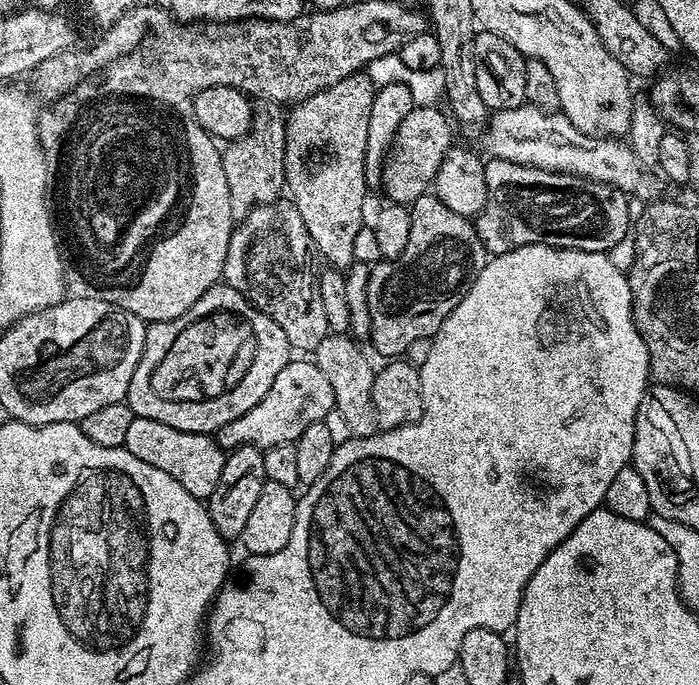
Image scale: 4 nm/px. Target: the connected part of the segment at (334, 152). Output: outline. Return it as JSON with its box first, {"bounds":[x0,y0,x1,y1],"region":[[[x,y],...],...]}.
{"bounds":[284,74,377,270],"region":[[[357,74],[355,76],[347,76],[342,78],[342,82],[338,82],[334,86],[330,86],[325,92],[314,94],[310,98],[301,100],[291,105],[290,111],[286,116],[286,142],[284,143],[284,186],[287,195],[292,201],[292,205],[298,210],[298,214],[302,214],[302,222],[306,222],[306,230],[310,234],[315,251],[325,256],[327,263],[331,267],[347,270],[354,263],[354,237],[358,235],[358,230],[365,227],[364,220],[364,199],[370,195],[370,189],[366,178],[364,177],[364,159],[366,158],[366,150],[368,149],[368,135],[370,134],[370,110],[374,106],[374,98],[377,89],[374,87],[371,78],[367,74]]]}

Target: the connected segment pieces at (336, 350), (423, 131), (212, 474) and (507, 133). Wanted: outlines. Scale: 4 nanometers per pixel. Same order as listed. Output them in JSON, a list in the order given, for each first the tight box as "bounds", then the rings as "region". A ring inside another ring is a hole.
[{"bounds":[314,334,381,437],"region":[[[329,334],[318,342],[314,353],[314,362],[322,374],[326,374],[330,382],[330,390],[334,390],[335,415],[340,415],[340,420],[349,428],[353,437],[374,436],[381,431],[378,426],[378,417],[374,410],[374,378],[376,372],[370,361],[364,357],[364,352],[351,335]]]},{"bounds":[382,106,454,206],"region":[[[414,106],[410,110],[410,114],[406,114],[406,118],[402,118],[402,126],[398,126],[396,141],[392,143],[392,148],[388,151],[388,158],[384,162],[384,179],[382,181],[382,192],[385,192],[392,199],[389,201],[393,205],[411,206],[418,198],[422,198],[435,185],[438,168],[442,166],[446,154],[454,147],[454,141],[452,141],[453,125],[450,123],[449,117],[443,111],[440,113],[439,110],[440,108],[436,106]]]},{"bounds":[123,416,226,502],"region":[[[133,416],[123,447],[130,450],[134,458],[142,458],[142,462],[150,462],[150,466],[166,470],[166,474],[170,474],[174,482],[178,482],[195,500],[201,502],[207,501],[214,494],[222,478],[226,452],[207,432],[183,432],[150,418]]]},{"bounds":[486,102,645,194],"region":[[[525,102],[519,108],[492,112],[486,125],[487,132],[487,155],[498,160],[597,180],[611,184],[625,194],[633,194],[644,184],[645,169],[640,167],[627,143],[616,138],[589,136],[578,130],[578,126],[559,110],[545,110]]]}]

